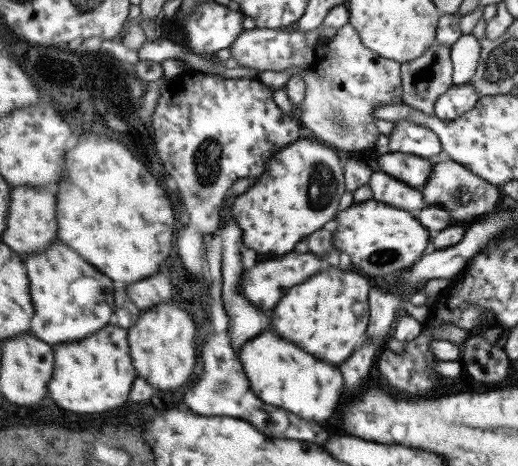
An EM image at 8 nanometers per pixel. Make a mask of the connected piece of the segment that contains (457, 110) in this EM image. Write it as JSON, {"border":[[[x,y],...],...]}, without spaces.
{"border":[[[472,82],[453,85],[435,102],[435,113],[439,119],[455,121],[471,111],[479,99],[479,93]]]}

